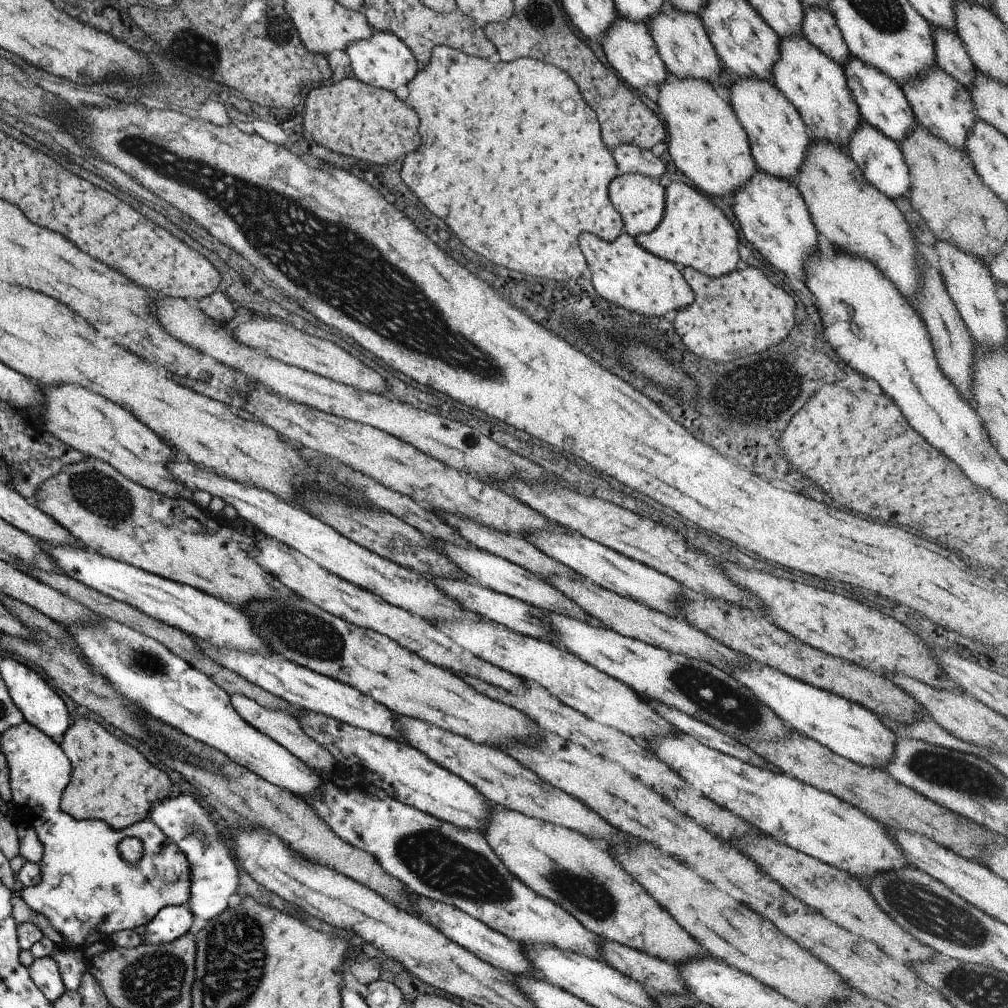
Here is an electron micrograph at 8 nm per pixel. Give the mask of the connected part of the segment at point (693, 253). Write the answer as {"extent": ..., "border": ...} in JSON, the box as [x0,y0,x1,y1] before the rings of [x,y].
{"extent":[635,181,739,278],"border":[[[670,181],[664,189],[664,213],[659,224],[651,232],[637,234],[635,242],[659,258],[694,268],[709,278],[733,272],[739,260],[739,240],[735,230],[737,226],[705,194],[691,187],[691,184]]]}

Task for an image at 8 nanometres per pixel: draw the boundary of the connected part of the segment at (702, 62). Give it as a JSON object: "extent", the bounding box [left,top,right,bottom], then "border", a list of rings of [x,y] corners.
{"extent":[647,2,722,82],"border":[[[666,2],[661,6],[660,11],[648,20],[647,27],[658,55],[669,73],[682,79],[695,77],[696,79],[705,79],[707,82],[710,82],[711,74],[718,75],[722,64],[708,39],[699,16],[678,11]]]}

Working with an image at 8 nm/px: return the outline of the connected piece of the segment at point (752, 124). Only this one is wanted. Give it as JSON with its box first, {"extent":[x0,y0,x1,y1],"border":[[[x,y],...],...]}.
{"extent":[729,77,811,182],"border":[[[733,77],[729,89],[729,104],[745,131],[751,156],[757,169],[767,174],[795,182],[796,172],[802,166],[811,135],[807,132],[795,107],[774,86],[771,80],[757,77]]]}

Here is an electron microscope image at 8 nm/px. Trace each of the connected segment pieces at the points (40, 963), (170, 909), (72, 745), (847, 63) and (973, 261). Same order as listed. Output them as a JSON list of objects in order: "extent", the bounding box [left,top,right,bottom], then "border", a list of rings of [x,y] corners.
[{"extent":[26,957,65,1002],"border":[[[51,957],[33,959],[26,969],[37,990],[47,1000],[53,1002],[65,990],[61,977],[58,975],[58,966]]]},{"extent":[145,903,193,944],"border":[[[187,903],[160,908],[145,926],[145,943],[163,944],[175,940],[191,928],[193,918]]]},{"extent":[60,718,171,830],"border":[[[77,718],[62,734],[60,747],[70,762],[70,781],[60,796],[60,809],[74,819],[99,819],[113,830],[121,830],[146,818],[149,807],[158,800],[169,797],[171,782],[165,772],[157,770],[143,758],[141,752],[110,734],[91,718]]]},{"extent":[842,57,915,144],"border":[[[847,57],[842,64],[842,69],[847,88],[850,90],[853,102],[857,105],[861,120],[899,144],[915,126],[911,107],[905,100],[900,86],[883,72],[855,57]]]},{"extent":[932,239,1006,350],"border":[[[936,239],[932,246],[937,254],[939,274],[947,294],[953,301],[954,307],[959,311],[977,348],[979,350],[994,349],[995,347],[1006,348],[1004,306],[995,296],[997,282],[992,278],[986,263],[979,257],[959,250],[953,243],[943,239]]]}]

